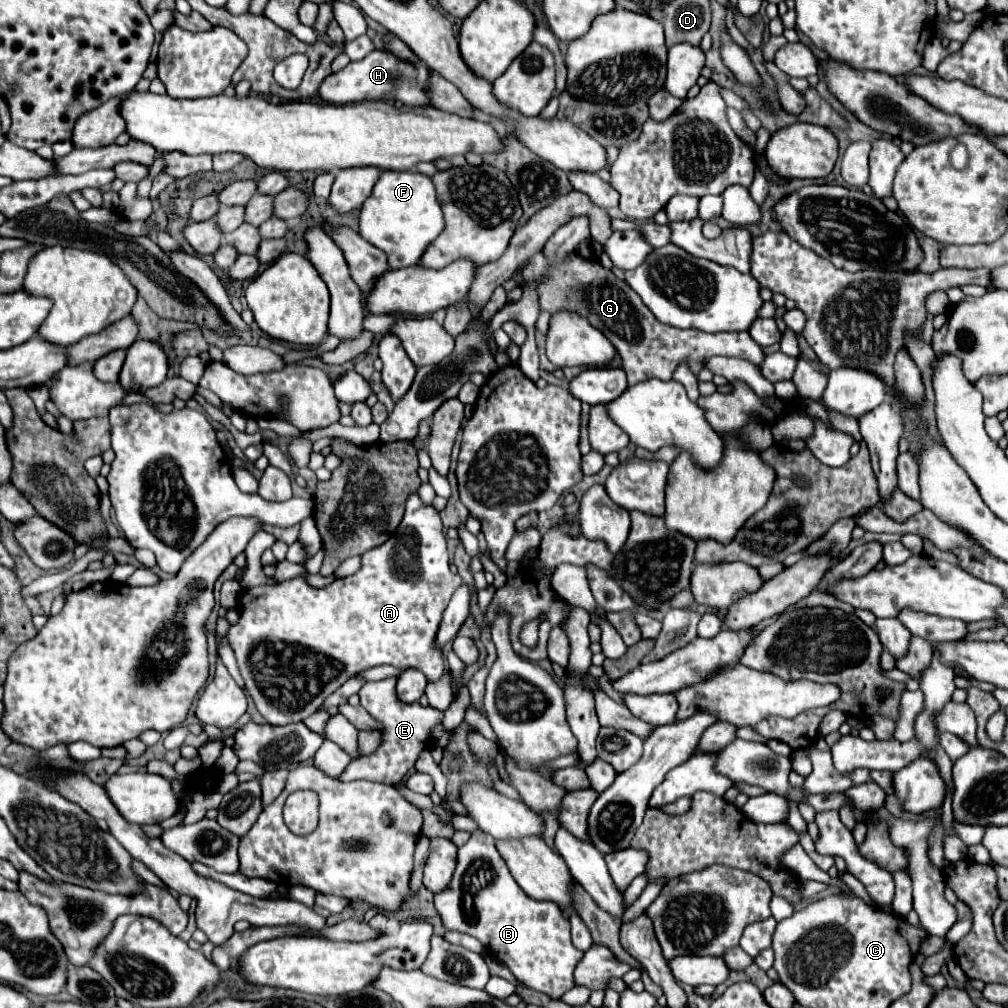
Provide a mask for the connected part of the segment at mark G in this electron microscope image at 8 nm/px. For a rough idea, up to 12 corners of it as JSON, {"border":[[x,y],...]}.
{"border":[[573,251],[519,273],[541,311],[573,311],[615,345],[629,387],[717,353],[757,365],[747,331],[663,325],[623,279]]}

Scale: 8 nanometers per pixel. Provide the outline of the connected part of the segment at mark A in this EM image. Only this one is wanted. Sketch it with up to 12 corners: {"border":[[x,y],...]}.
{"border":[[411,493],[345,581],[243,591],[227,637],[267,723],[375,665],[439,679],[463,581]]}

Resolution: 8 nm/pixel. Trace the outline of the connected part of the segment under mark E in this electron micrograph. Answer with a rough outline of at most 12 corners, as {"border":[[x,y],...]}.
{"border":[[397,677],[365,683],[361,707],[383,725],[375,753],[343,781],[396,784],[429,747],[443,711],[397,697]]}

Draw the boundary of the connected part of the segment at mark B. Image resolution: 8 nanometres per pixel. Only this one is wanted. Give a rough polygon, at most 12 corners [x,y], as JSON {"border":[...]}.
{"border":[[491,835],[431,839],[423,885],[445,929],[559,999],[569,917],[521,891]]}

